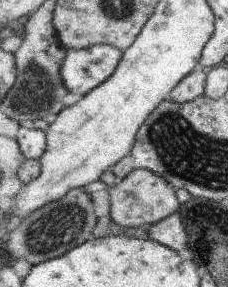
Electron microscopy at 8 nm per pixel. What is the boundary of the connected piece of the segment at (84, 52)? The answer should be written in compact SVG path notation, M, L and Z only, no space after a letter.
M110 45L69 49L61 63L62 79L70 93L85 96L114 75L124 55L120 49Z

